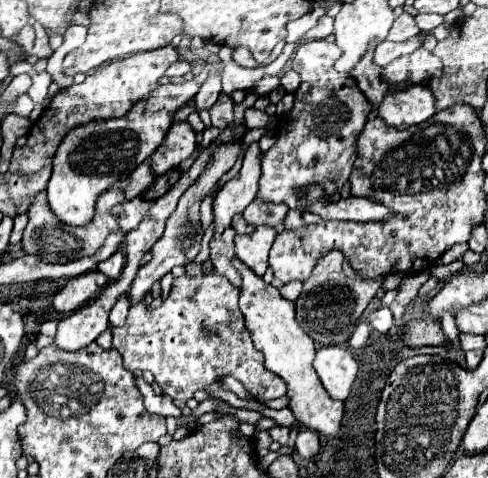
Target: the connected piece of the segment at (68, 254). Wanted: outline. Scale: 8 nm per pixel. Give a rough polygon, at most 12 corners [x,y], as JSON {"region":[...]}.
{"region":[[120,186],[96,200],[86,226],[66,226],[46,190],[28,208],[22,250],[50,264],[94,254],[118,230]]}

